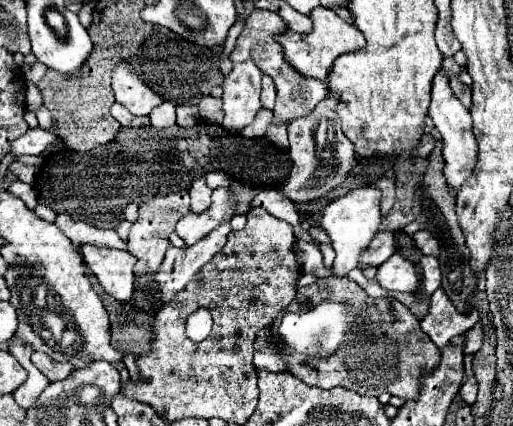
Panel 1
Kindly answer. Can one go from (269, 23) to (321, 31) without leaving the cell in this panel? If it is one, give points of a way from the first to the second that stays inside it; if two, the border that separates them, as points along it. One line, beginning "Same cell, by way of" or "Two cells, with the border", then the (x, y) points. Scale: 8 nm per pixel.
Two cells, with the border (287, 29), (286, 32), (282, 32), (277, 37), (277, 41), (282, 45), (286, 62), (292, 68), (298, 70), (300, 74), (327, 83)

